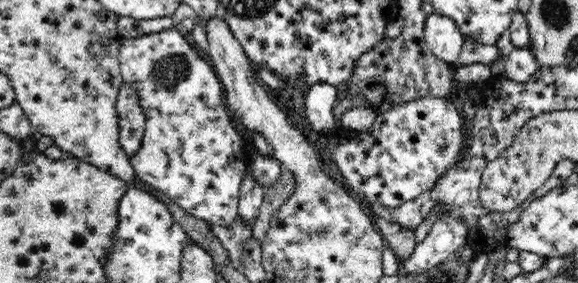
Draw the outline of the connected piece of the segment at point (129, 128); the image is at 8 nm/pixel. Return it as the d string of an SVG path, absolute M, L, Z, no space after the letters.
M122 84L118 94L118 120L120 120L120 144L128 156L138 154L146 134L146 114L140 106L138 94L132 84Z

